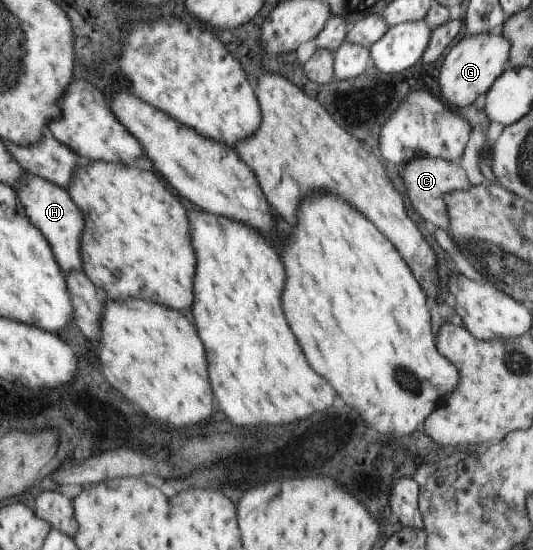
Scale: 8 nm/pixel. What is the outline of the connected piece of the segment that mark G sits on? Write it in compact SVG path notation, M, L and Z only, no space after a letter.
M484 32L478 35L465 35L446 53L440 65L439 93L455 109L470 105L478 95L488 91L490 85L493 85L500 77L500 73L506 69L508 47L511 47L511 43L502 34Z

